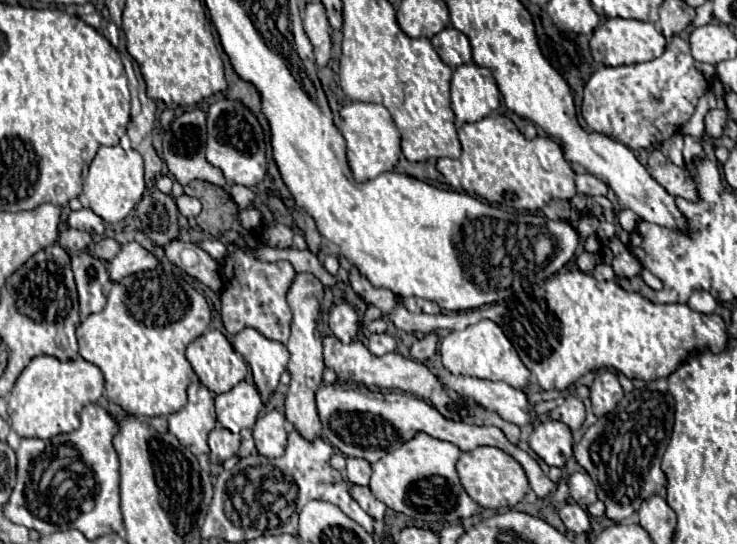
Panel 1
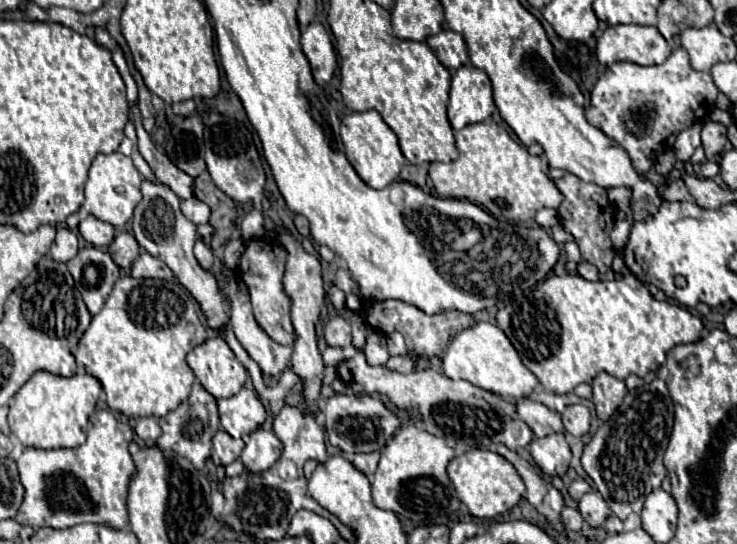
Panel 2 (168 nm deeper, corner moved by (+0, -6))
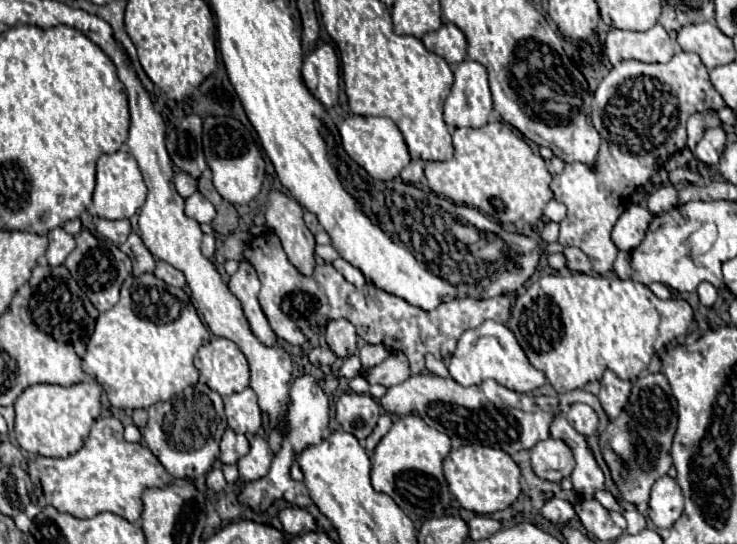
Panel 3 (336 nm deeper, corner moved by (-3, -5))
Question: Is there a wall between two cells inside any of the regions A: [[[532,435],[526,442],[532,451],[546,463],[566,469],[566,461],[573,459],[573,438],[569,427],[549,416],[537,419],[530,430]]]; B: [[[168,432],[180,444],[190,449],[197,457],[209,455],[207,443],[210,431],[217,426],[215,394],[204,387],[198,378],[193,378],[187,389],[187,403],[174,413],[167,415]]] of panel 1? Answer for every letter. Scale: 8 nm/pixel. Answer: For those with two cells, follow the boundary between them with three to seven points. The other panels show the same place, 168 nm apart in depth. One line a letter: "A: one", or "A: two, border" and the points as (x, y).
A: one
B: one

